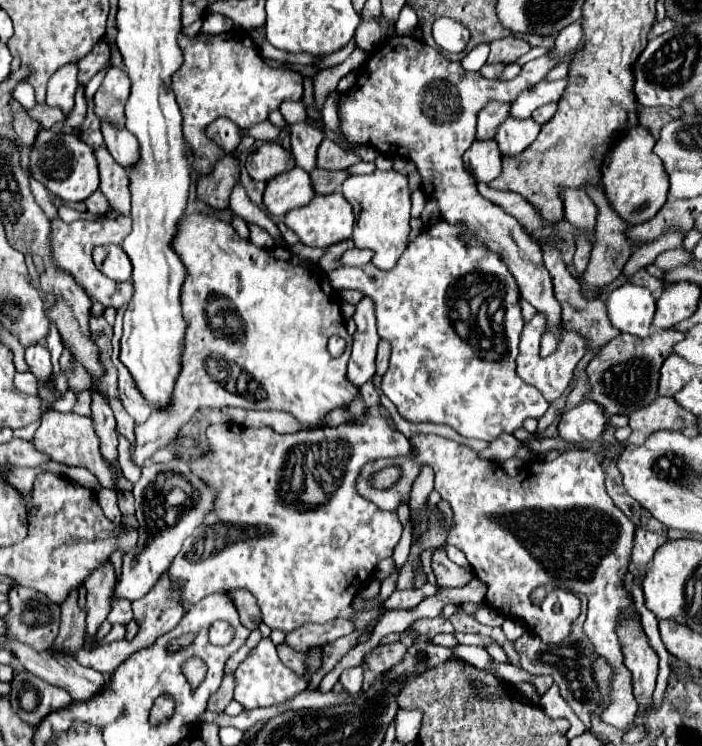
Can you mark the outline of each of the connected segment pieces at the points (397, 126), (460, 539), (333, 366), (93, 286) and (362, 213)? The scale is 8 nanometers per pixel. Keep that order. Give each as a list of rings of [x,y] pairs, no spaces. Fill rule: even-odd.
[[[394,34],[370,52],[370,58],[356,72],[356,84],[338,98],[338,120],[344,138],[352,144],[374,146],[384,156],[410,158],[422,176],[424,194],[438,200],[442,218],[448,224],[466,226],[460,240],[480,240],[486,250],[498,254],[514,276],[520,296],[546,314],[554,330],[560,326],[560,304],[544,268],[540,244],[530,238],[518,220],[478,194],[476,180],[464,168],[462,156],[474,142],[476,114],[486,102],[512,102],[522,90],[542,82],[558,62],[562,60],[542,56],[524,64],[514,80],[486,80],[480,72],[464,70],[460,62],[448,60],[426,42]]]
[[[416,434],[410,438],[412,452],[402,458],[382,458],[366,462],[360,468],[356,490],[362,498],[374,502],[382,510],[398,510],[400,504],[408,504],[410,488],[418,478],[422,466],[430,466],[434,470],[434,490],[450,504],[452,508],[452,528],[448,530],[446,544],[454,544],[460,548],[470,566],[474,568],[476,576],[488,586],[486,592],[486,606],[500,610],[506,616],[522,618],[530,626],[530,594],[540,584],[554,584],[568,592],[578,592],[588,598],[588,620],[584,624],[584,634],[592,640],[594,648],[600,656],[608,658],[613,667],[612,690],[610,704],[602,712],[602,720],[616,726],[626,728],[632,724],[634,714],[638,710],[638,702],[634,700],[632,676],[622,664],[622,644],[618,642],[616,634],[616,620],[620,616],[634,616],[638,614],[630,592],[624,588],[624,576],[632,562],[632,548],[634,548],[634,530],[636,526],[630,522],[622,510],[610,500],[604,488],[604,470],[600,460],[590,450],[570,450],[562,452],[556,460],[534,460],[524,466],[524,470],[516,476],[508,476],[498,464],[480,460],[478,454],[454,440],[436,436],[436,434]],[[388,464],[396,464],[402,468],[400,482],[390,490],[374,490],[368,482],[370,474],[382,470]]]
[[[200,212],[184,216],[178,222],[174,238],[172,248],[188,270],[180,294],[188,322],[182,370],[174,386],[172,404],[164,410],[154,410],[144,424],[134,428],[132,462],[136,466],[144,466],[158,448],[168,446],[194,412],[202,408],[236,406],[244,410],[282,410],[294,414],[302,424],[318,426],[328,412],[346,406],[358,396],[358,388],[346,380],[352,336],[346,332],[340,314],[342,298],[338,290],[332,288],[320,264],[302,260],[286,248],[258,248],[250,240],[242,240],[230,222]],[[330,336],[342,336],[346,340],[346,350],[340,358],[328,354],[326,344]]]
[[[122,216],[118,220],[116,218],[98,220],[98,222],[76,220],[72,224],[66,224],[62,220],[54,220],[52,222],[54,260],[60,268],[68,270],[76,278],[78,286],[82,286],[88,292],[88,296],[96,298],[104,306],[122,308],[124,304],[128,304],[128,300],[132,296],[132,284],[130,282],[114,282],[114,280],[102,276],[102,272],[98,272],[98,268],[92,262],[92,250],[100,244],[122,244],[122,240],[128,236],[128,232],[130,232],[130,216]]]
[[[376,170],[368,176],[354,174],[342,184],[342,194],[356,212],[356,226],[352,232],[356,248],[370,248],[374,252],[372,262],[378,268],[394,268],[402,252],[408,248],[410,236],[410,188],[406,176],[396,170]]]

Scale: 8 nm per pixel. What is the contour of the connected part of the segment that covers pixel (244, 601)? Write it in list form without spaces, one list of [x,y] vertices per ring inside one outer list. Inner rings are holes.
[[[234,590],[234,592],[228,592],[228,596],[240,614],[240,622],[246,628],[256,630],[260,626],[260,612],[258,612],[258,604],[254,596],[250,596],[250,592],[246,590]]]

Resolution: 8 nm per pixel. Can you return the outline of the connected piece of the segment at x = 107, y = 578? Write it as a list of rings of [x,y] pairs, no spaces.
[[[112,562],[102,564],[102,568],[96,568],[88,578],[86,578],[86,590],[88,590],[88,642],[86,642],[86,650],[92,650],[92,638],[96,634],[96,630],[100,628],[100,624],[106,620],[108,612],[110,612],[110,594],[114,588],[114,566]]]

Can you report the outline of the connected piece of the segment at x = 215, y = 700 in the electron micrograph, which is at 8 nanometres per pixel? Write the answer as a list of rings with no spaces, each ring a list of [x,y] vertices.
[[[230,672],[230,674],[224,676],[222,686],[218,688],[218,692],[208,700],[208,710],[214,712],[214,714],[222,714],[224,708],[234,700],[234,686],[236,686],[234,672]]]

